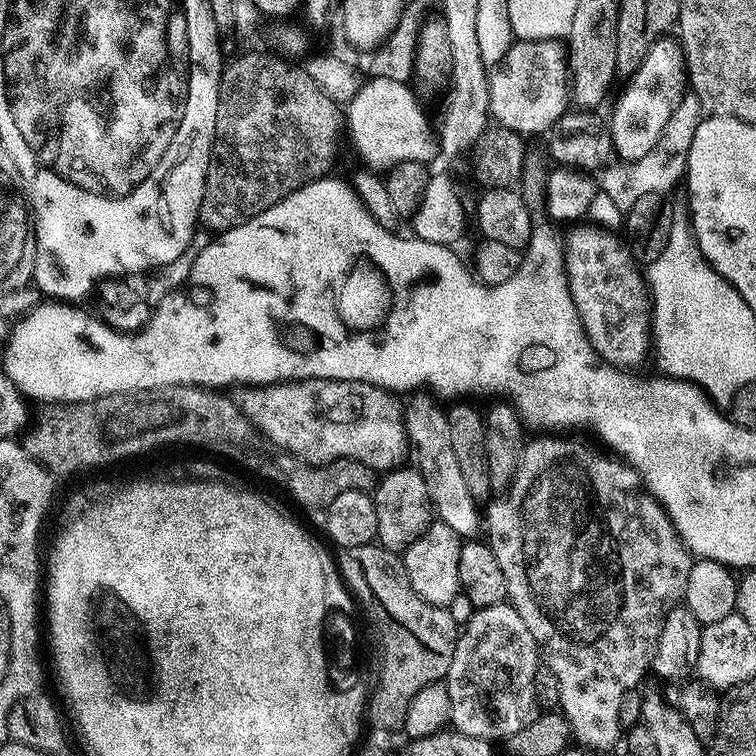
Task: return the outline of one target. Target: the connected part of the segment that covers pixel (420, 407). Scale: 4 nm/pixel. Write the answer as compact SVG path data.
M412 394L407 397L404 408L404 425L408 431L409 445L416 452L415 463L419 472L424 475L426 490L432 499L432 506L439 523L450 526L461 538L472 538L482 528L482 512L478 501L470 494L466 478L462 478L462 469L458 467L458 458L450 447L450 426L445 409L435 404L437 401L428 394Z

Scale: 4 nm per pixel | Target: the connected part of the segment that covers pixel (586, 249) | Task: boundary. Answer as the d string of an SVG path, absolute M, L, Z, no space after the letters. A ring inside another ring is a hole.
M587 226L571 229L564 245L564 267L568 275L568 292L578 312L580 324L588 341L592 343L592 351L603 363L611 364L621 370L635 369L635 364L644 360L644 340L646 344L646 280L638 269L638 261L632 257L632 250L623 239L616 237L615 231L599 226Z

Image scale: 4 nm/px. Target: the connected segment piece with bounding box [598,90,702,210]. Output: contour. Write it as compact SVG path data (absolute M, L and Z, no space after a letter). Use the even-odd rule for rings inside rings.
M691 90L685 91L682 102L678 102L678 110L670 114L670 122L666 122L666 130L662 130L662 138L646 154L646 158L635 162L612 162L603 169L598 184L603 195L614 202L622 210L627 210L646 194L668 194L676 183L685 179L688 170L688 155L690 142L694 142L694 130L698 130L702 119L700 99ZM604 176L604 177L603 177Z

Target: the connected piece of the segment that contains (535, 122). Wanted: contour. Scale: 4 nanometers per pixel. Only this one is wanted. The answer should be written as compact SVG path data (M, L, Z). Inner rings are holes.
M522 40L513 43L506 58L495 69L488 82L490 92L490 116L499 127L518 132L525 138L553 131L561 116L565 115L570 104L570 85L568 83L568 53L559 40Z

